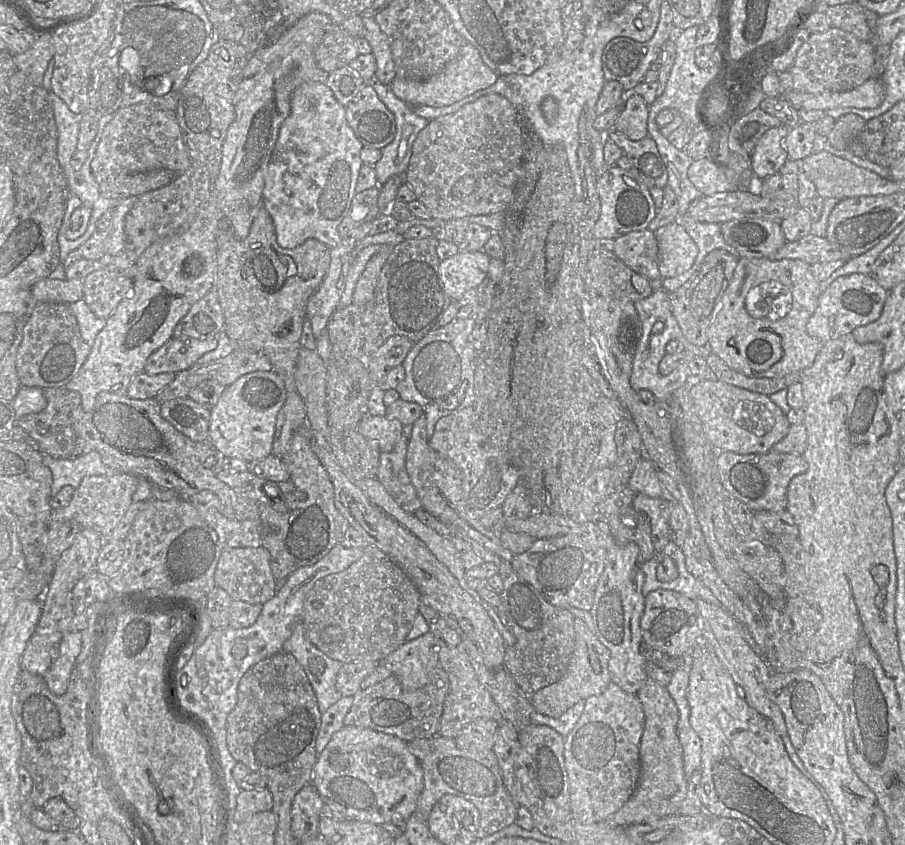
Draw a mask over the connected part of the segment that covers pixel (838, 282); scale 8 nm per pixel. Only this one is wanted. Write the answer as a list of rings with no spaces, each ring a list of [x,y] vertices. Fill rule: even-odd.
[[[870,274],[840,276],[821,293],[818,305],[807,322],[807,333],[822,342],[852,333],[855,328],[880,317],[887,295],[888,291]]]

